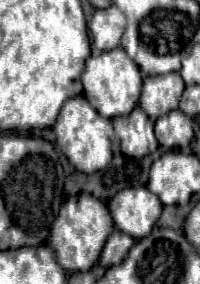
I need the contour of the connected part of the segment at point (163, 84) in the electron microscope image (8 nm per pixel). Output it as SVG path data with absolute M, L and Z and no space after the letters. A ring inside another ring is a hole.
M180 73L146 77L140 93L140 107L148 113L150 119L158 119L168 111L178 109L182 91L184 91L184 81Z

